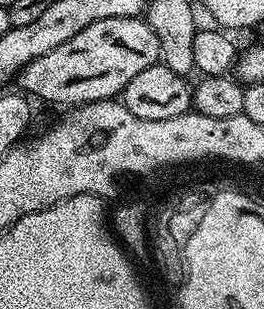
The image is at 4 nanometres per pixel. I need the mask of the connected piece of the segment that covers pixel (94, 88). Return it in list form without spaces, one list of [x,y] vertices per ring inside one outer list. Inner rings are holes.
[[[130,16],[129,18],[105,18],[101,22],[93,22],[93,26],[85,26],[81,34],[73,34],[69,42],[61,42],[49,54],[40,57],[23,66],[18,73],[17,81],[24,93],[32,97],[40,96],[51,104],[67,104],[63,106],[82,106],[98,100],[109,100],[118,97],[123,87],[133,82],[133,77],[141,74],[149,66],[160,63],[159,43],[157,34],[147,25],[146,19]]]

